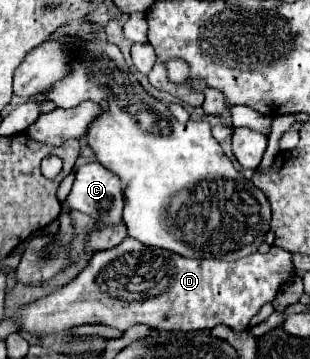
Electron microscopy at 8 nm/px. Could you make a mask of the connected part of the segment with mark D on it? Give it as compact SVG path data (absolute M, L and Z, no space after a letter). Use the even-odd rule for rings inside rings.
M126 237L114 249L94 253L70 283L22 307L16 317L22 321L20 329L30 333L58 333L80 325L108 325L126 331L136 323L184 333L216 325L244 331L260 307L274 301L280 287L292 277L292 253L276 245L264 255L252 253L228 263L220 259L188 259Z

